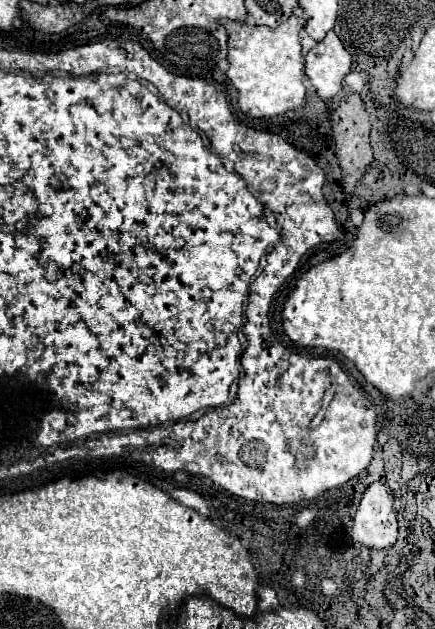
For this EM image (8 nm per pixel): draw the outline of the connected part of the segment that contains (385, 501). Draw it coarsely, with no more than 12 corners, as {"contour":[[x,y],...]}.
{"contour":[[372,482],[354,516],[352,542],[388,548],[398,538],[394,494]]}

